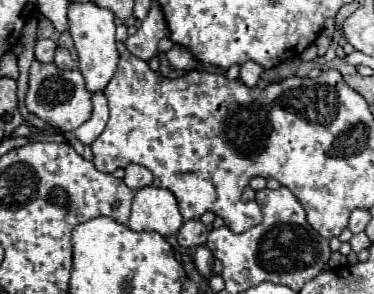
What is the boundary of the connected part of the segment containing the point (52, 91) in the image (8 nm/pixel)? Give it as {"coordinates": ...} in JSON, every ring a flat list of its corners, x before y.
{"coordinates":[[34,60,30,66,30,90,26,96,26,106,32,114,42,118,56,130,74,132,90,118,92,94,86,90,80,70,60,70,54,64,40,64]]}

